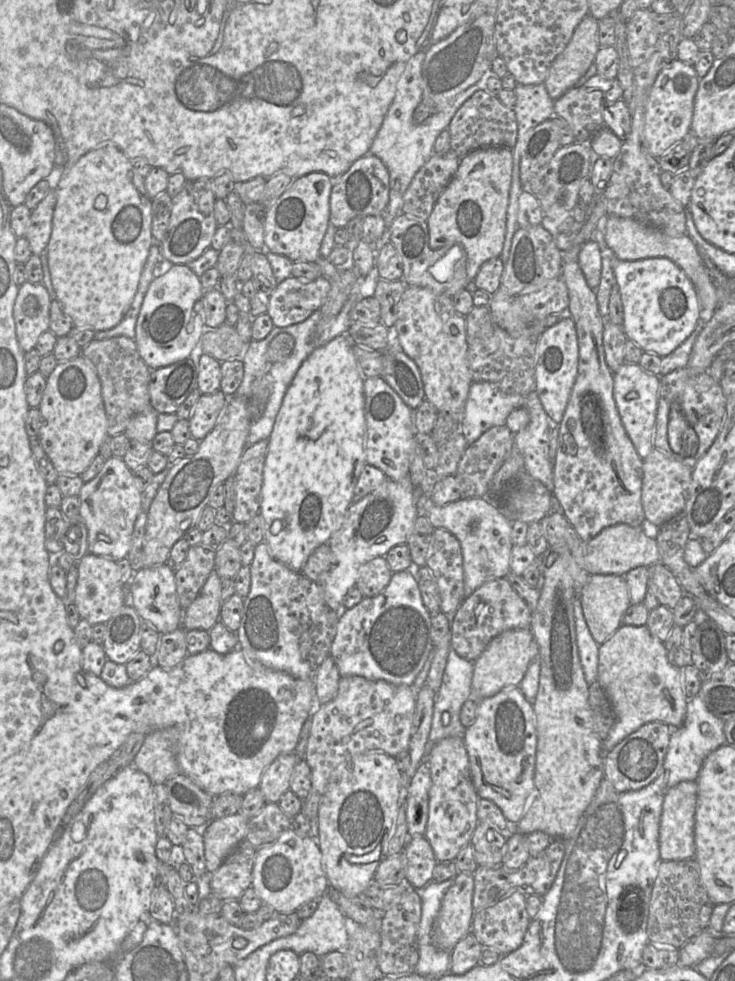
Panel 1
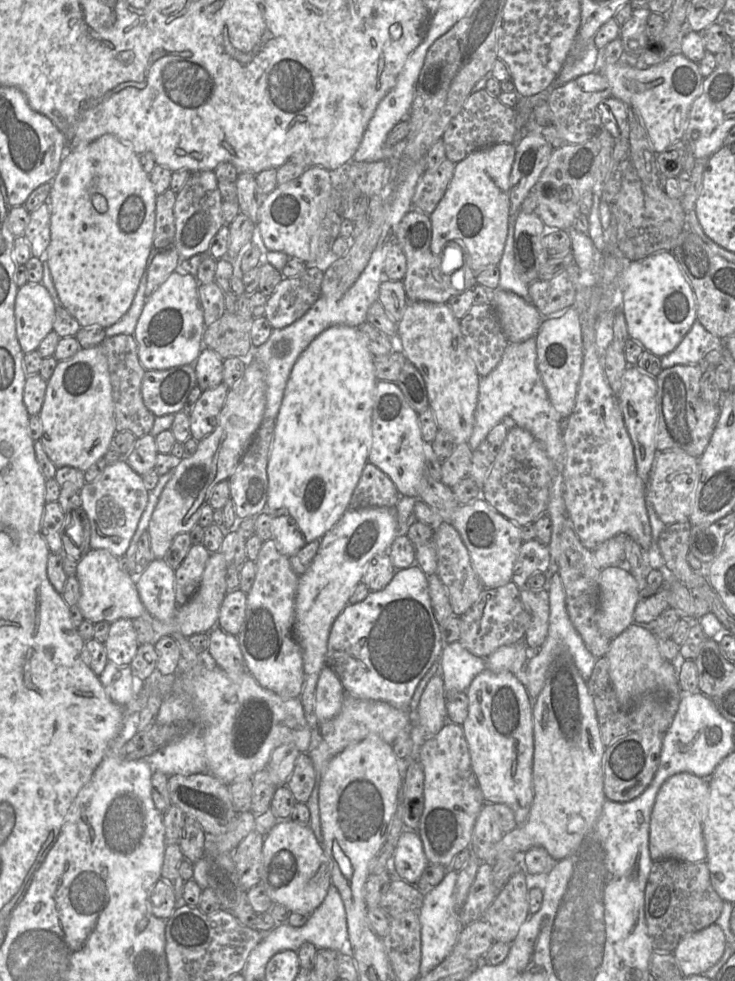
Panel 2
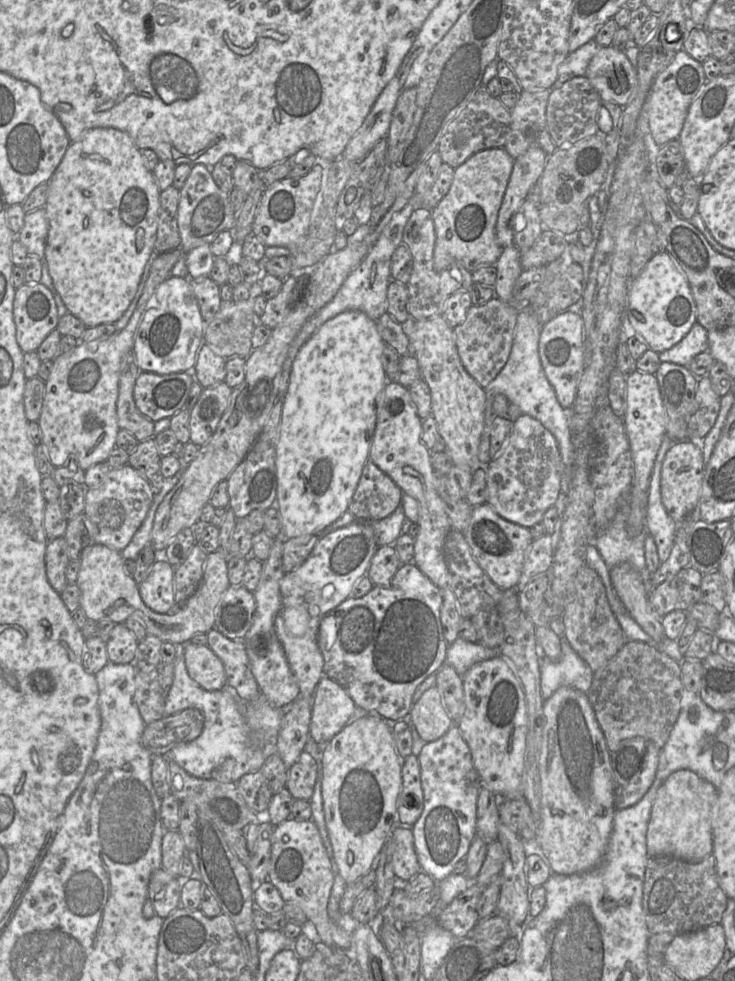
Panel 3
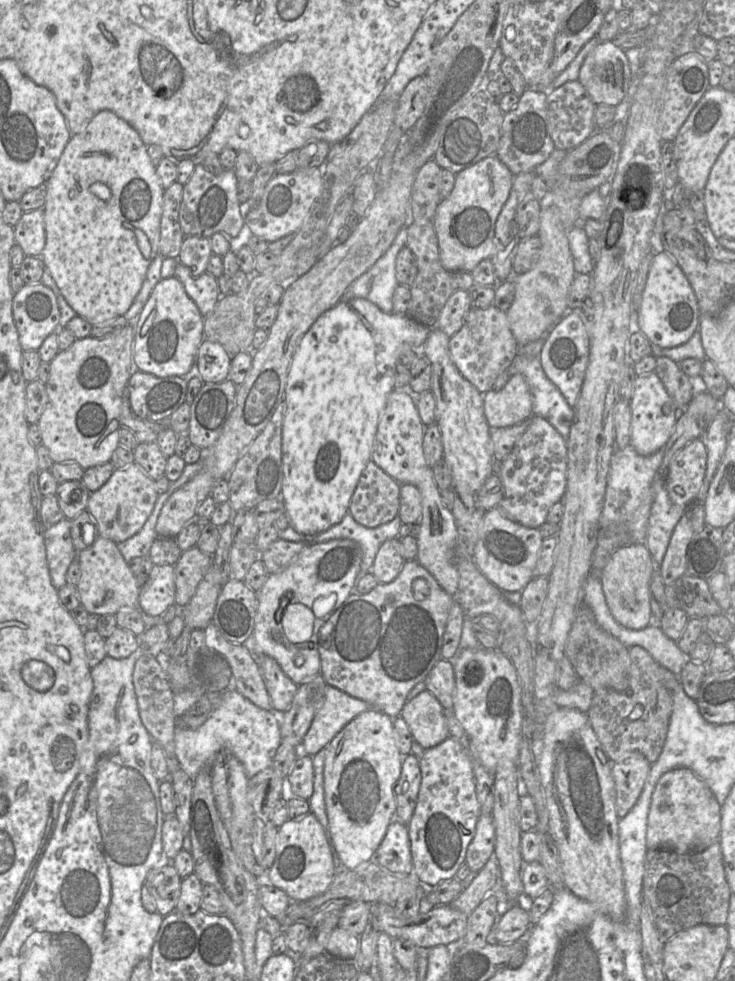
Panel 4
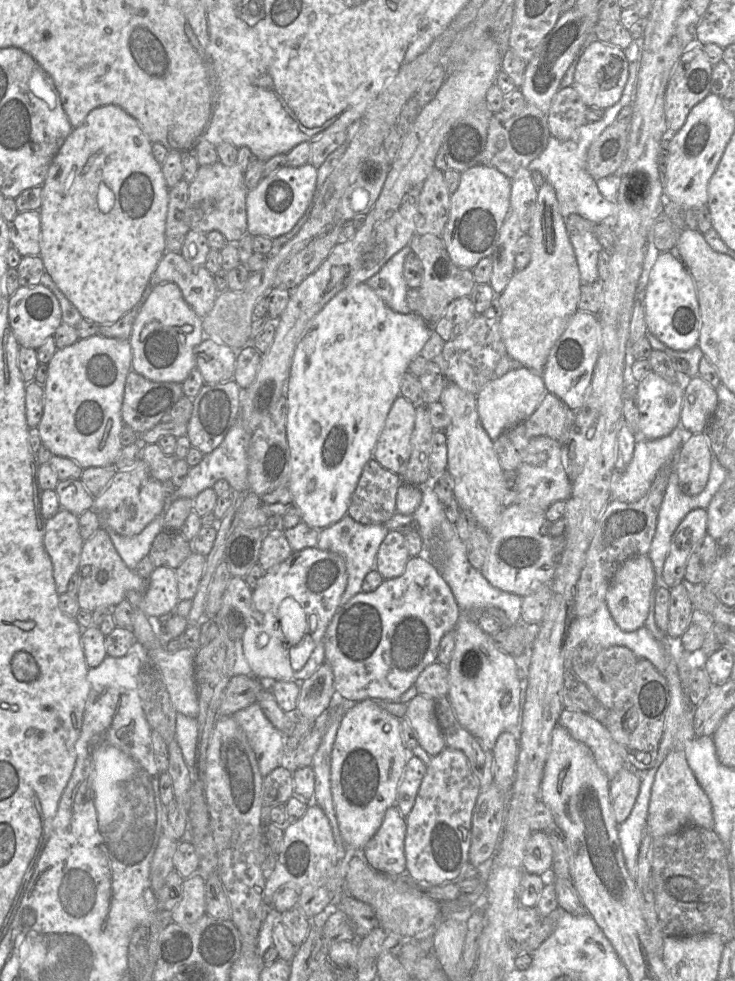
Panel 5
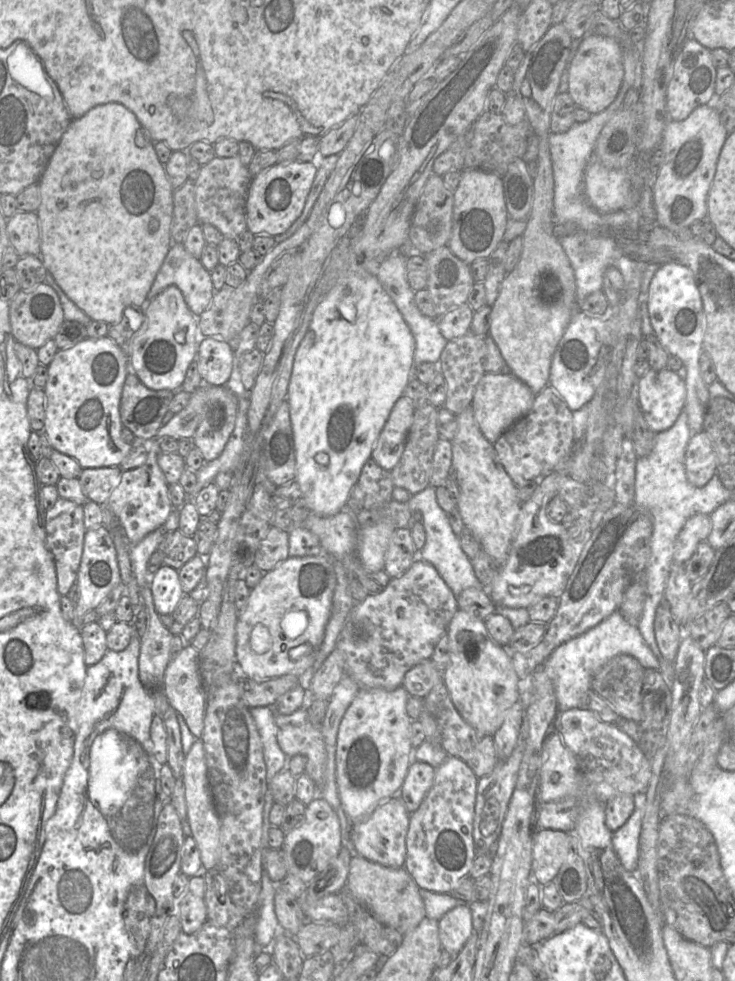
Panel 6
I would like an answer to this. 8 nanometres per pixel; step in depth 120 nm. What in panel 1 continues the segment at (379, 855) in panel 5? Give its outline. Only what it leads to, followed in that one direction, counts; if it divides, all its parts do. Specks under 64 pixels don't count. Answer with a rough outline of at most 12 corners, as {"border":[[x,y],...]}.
{"border":[[410,836],[402,854],[405,883],[422,890],[438,863],[424,836]]}

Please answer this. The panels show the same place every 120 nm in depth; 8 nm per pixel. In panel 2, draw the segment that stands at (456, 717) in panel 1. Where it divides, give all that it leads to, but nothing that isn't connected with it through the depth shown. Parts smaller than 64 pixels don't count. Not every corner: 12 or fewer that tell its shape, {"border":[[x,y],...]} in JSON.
{"border":[[459,642],[445,645],[442,668],[448,692],[466,693],[486,669],[486,658]]}

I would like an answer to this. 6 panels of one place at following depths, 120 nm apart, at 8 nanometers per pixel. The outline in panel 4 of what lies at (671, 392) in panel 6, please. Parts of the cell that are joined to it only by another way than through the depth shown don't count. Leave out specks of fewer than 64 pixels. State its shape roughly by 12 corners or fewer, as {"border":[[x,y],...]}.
{"border":[[655,371],[636,377],[630,445],[663,449],[681,411]]}

